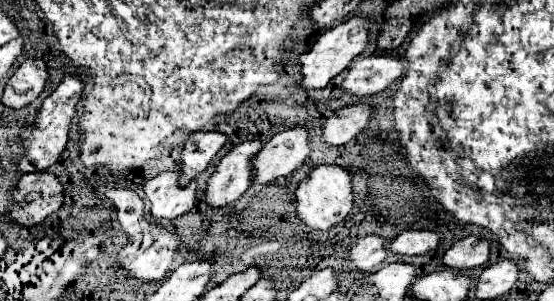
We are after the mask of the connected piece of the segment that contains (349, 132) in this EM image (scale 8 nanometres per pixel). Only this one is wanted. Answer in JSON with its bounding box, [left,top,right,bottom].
[323,101,373,145]

